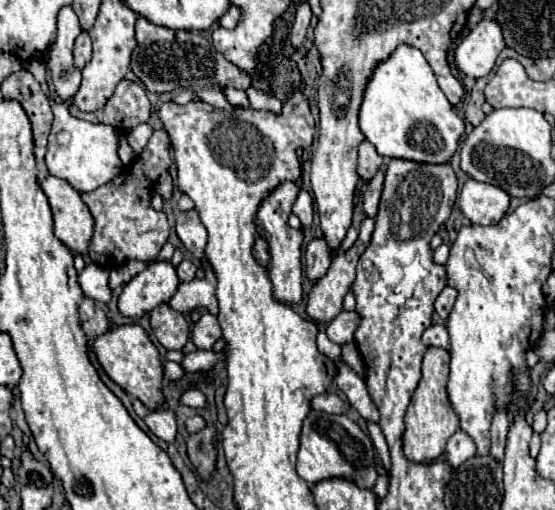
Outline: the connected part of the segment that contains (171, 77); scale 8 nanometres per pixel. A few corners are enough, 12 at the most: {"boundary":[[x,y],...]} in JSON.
{"boundary":[[136,21],[130,69],[150,93],[250,87],[202,33]]}

